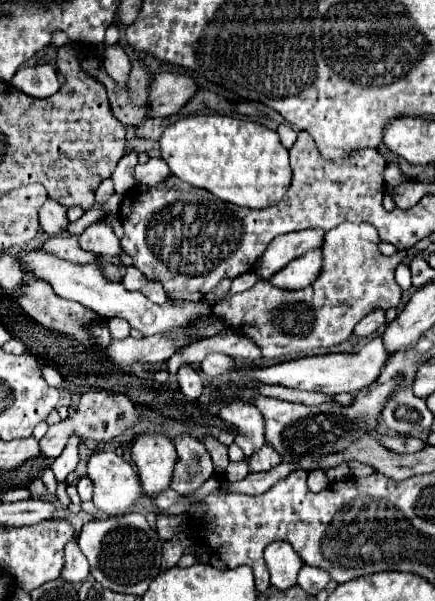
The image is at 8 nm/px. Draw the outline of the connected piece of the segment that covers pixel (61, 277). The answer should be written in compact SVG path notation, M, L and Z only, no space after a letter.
M31 248L31 250L23 250L17 256L19 268L33 274L37 280L45 280L49 282L49 286L53 288L53 292L65 300L73 300L79 302L81 306L97 312L103 318L123 318L131 324L131 328L139 328L145 336L153 336L153 334L167 334L173 332L173 328L177 328L179 324L187 324L193 320L199 320L201 316L205 316L209 312L209 306L205 302L183 302L183 300L167 300L165 304L153 304L151 300L147 300L141 292L131 292L127 290L121 282L111 282L105 278L105 274L101 272L101 268L97 264L71 264L67 260L61 260L49 252L45 252L43 248Z

